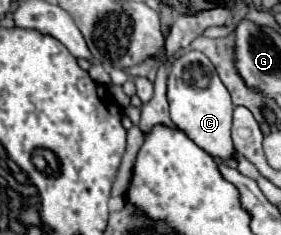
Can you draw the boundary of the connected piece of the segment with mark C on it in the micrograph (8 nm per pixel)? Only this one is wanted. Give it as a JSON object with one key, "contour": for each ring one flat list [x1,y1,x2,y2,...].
{"contour":[[190,51,176,59,170,65,168,75,168,103,170,103,170,119,182,129,198,147,220,161,234,159,234,143,230,137,232,127,232,99,224,83,220,81,214,65,200,51]]}

